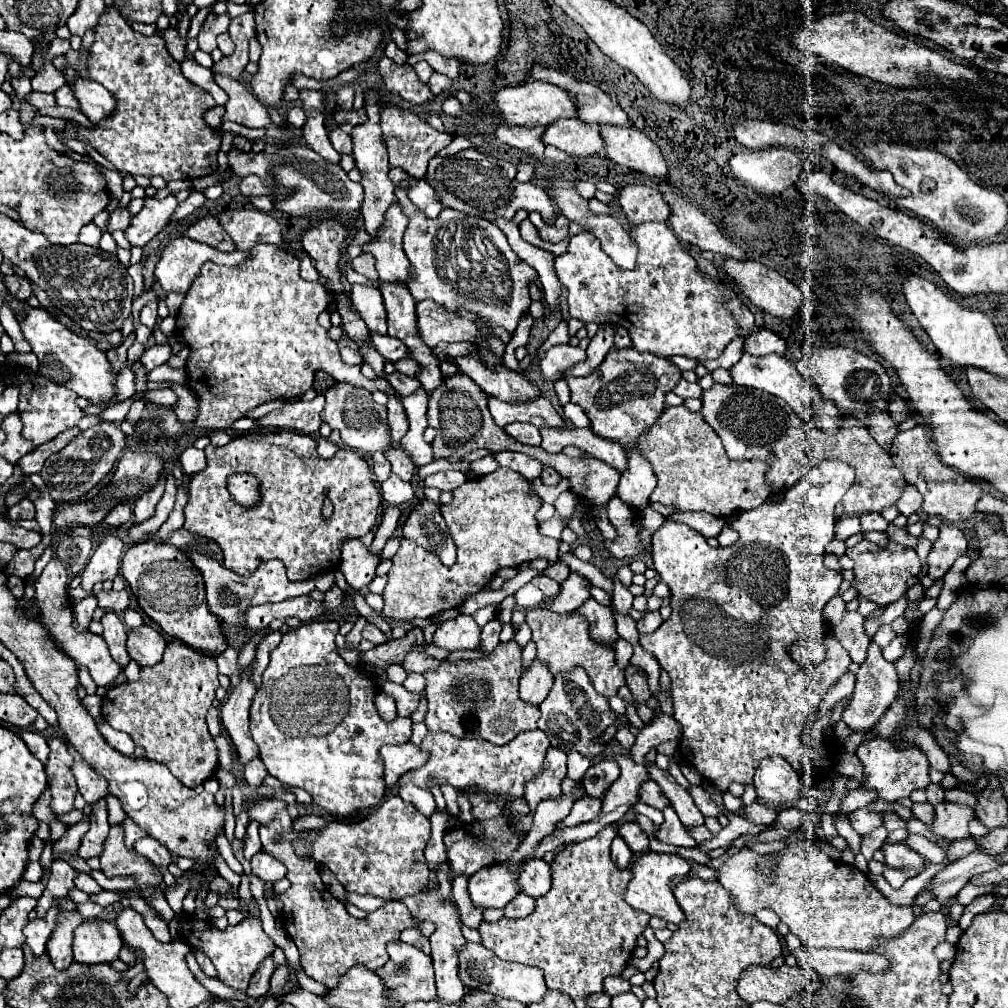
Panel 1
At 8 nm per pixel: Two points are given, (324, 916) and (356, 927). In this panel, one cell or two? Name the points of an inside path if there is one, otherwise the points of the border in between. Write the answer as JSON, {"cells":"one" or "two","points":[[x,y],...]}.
{"cells":"one","points":[[337,926]]}

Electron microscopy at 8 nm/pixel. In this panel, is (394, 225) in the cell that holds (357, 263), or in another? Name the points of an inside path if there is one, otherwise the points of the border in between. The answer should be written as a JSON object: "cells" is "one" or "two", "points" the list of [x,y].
{"cells":"two","points":[[362,251],[371,253],[375,257],[376,269],[379,273],[380,281]]}

